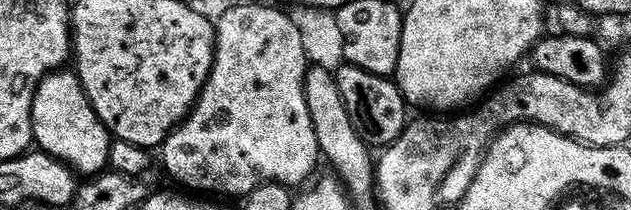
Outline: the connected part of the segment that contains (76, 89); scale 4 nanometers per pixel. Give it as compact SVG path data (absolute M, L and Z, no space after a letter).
M75 70L51 71L36 86L32 102L32 138L39 150L61 159L80 177L99 175L108 167L108 127L94 113Z

